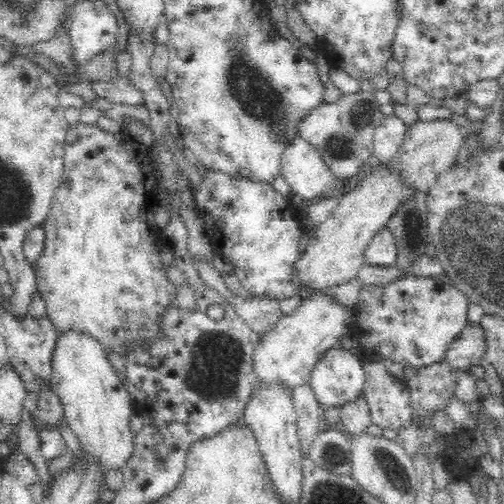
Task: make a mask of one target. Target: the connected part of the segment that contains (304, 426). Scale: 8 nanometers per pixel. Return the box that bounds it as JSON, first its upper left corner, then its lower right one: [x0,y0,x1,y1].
[291,384,322,456]

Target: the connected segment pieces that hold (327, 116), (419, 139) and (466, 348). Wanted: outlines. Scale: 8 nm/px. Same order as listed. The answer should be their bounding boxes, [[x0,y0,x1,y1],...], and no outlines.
[[296,90,385,184],[390,118,467,193],[442,323,486,372]]

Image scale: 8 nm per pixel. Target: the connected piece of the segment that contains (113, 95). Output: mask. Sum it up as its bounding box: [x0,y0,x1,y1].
[92,74,144,106]

